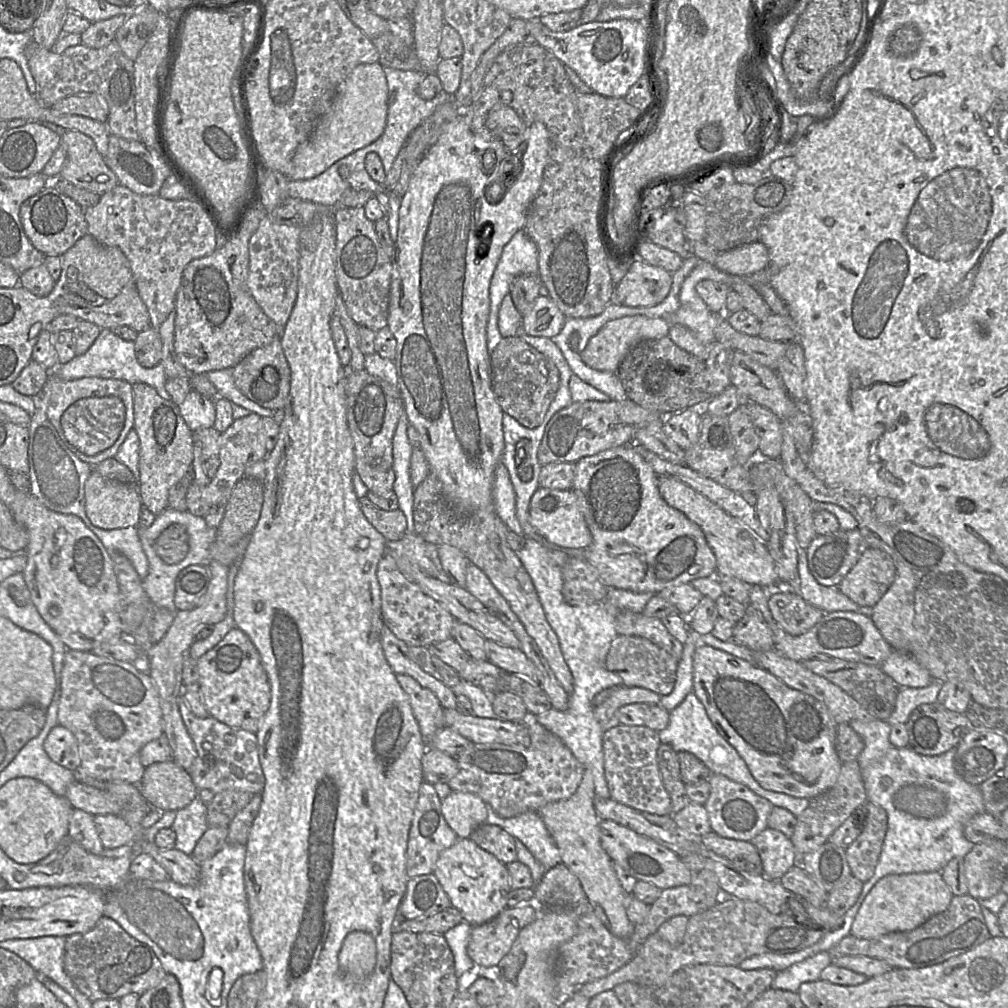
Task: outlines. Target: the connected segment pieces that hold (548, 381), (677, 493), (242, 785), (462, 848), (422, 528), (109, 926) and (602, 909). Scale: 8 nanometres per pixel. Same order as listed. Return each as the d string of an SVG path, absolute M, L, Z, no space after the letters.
M511 336L490 353L490 371L492 389L503 412L527 428L540 425L560 387L556 365L520 337Z
M659 476L658 488L660 495L669 506L681 511L702 529L716 558L715 575L717 577L737 578L758 586L772 586L780 583L774 560L766 543L750 527L679 480Z
M182 695L177 698L177 705L196 750L196 756L189 769L189 774L197 789L209 789L214 794L226 790L244 791L252 796L261 794L265 785L265 776L259 762L256 734L244 729L230 727L209 715L206 718L195 716Z
M458 838L452 846L443 850L434 865L433 874L451 906L458 909L464 921L472 926L492 920L508 907L508 894L512 888L506 865L469 838Z
M429 472L425 480L414 488L413 497L415 533L426 542L436 546L448 544L458 548L473 565L487 575L495 588L509 603L527 633L536 642L560 685L570 695L573 690L573 678L564 660L559 639L546 619L529 574L515 552L505 542L506 535L511 530L493 509L466 512L455 506L446 498L441 482L432 472Z
M104 915L88 932L73 934L66 938L64 968L78 990L92 1002L119 1000L128 994L141 995L157 986L166 975L161 962L148 946L131 937L116 921Z
M585 768L582 781L571 797L550 802L537 813L560 852L561 863L579 879L595 914L614 936L629 939L635 930L635 924L629 919L626 910L629 894L625 892L617 877L613 861L601 846L600 819L596 814L594 802L595 786L592 772Z

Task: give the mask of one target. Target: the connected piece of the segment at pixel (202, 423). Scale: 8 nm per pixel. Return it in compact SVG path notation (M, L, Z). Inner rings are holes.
M192 389L178 406L181 416L192 432L200 428L213 428L215 422L214 401Z

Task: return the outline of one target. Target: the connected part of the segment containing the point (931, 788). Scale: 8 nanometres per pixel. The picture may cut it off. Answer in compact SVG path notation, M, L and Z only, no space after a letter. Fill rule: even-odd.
M892 746L882 759L862 770L861 777L867 801L885 810L887 814L887 831L876 870L873 876L867 882L864 882L856 903L844 914L843 924L839 928L826 933L816 944L808 948L789 954L767 953L755 955L743 960L738 967L743 970L770 968L779 972L820 952L829 952L843 938L851 935L853 921L865 897L880 879L890 874L941 872L950 860L963 858L969 853L975 844L965 838L965 826L973 817L985 813L985 809L979 786L967 783L956 772L954 767L955 753L956 747L941 755L923 756L908 747L894 748Z

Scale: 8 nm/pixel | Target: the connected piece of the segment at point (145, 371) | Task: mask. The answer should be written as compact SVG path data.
M102 329L99 336L86 353L83 355L76 355L66 364L59 365L53 372L65 381L77 380L85 377L98 377L124 380L131 385L144 383L155 388L162 398L170 399L169 394L165 390L167 376L163 366L159 363L151 368L141 366L135 355L134 342L120 338L110 329Z

